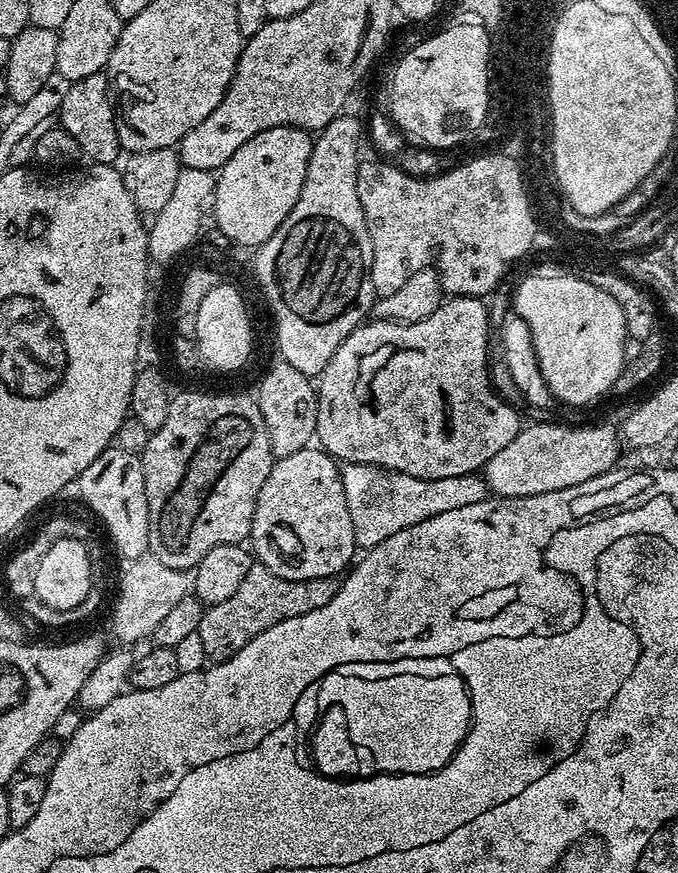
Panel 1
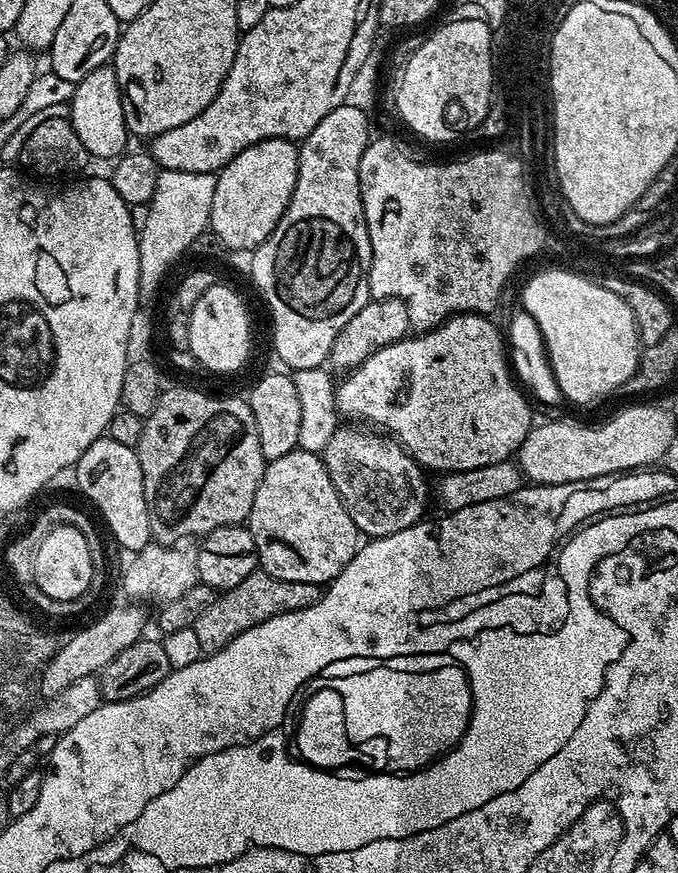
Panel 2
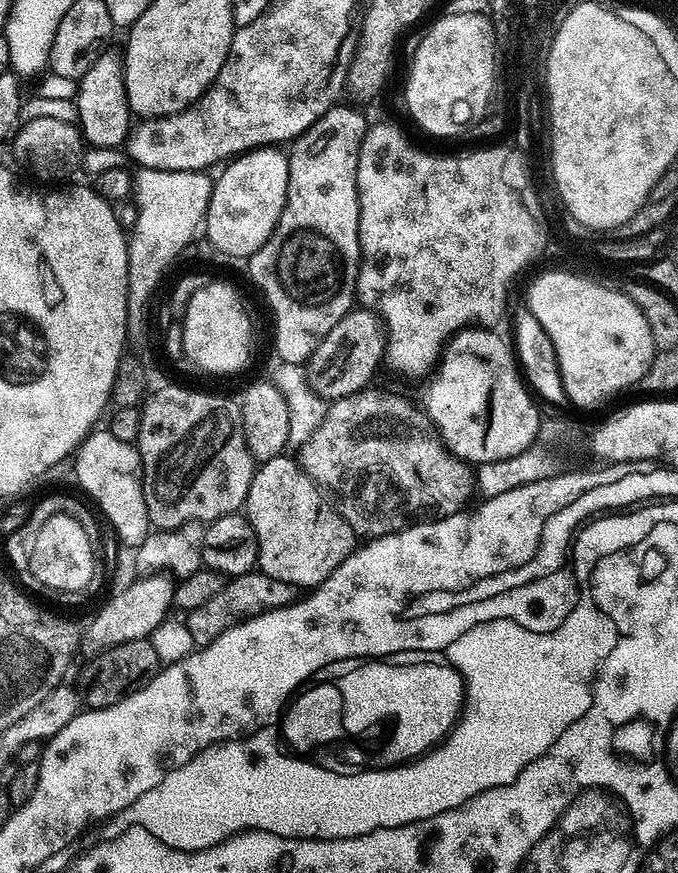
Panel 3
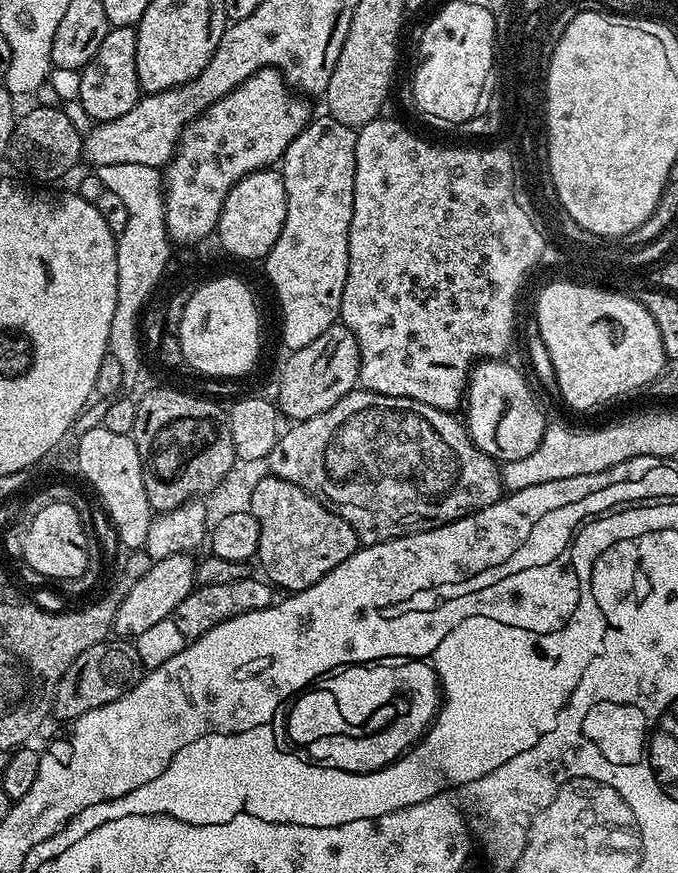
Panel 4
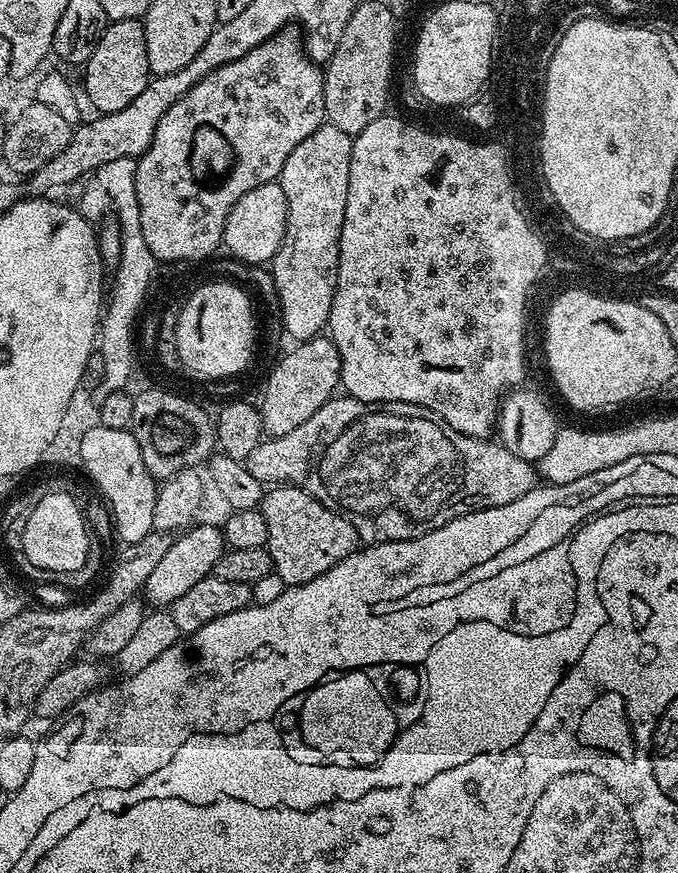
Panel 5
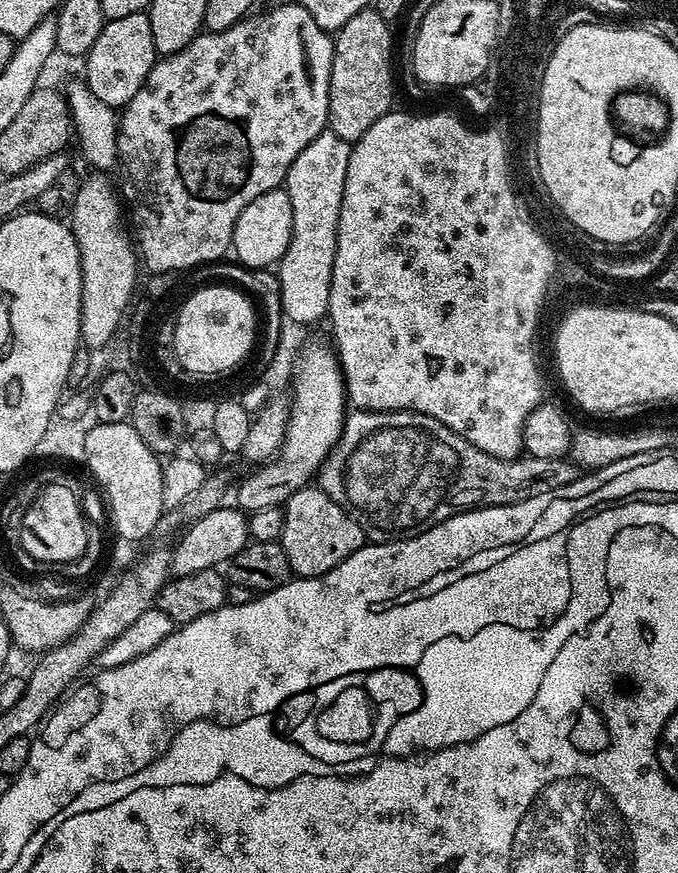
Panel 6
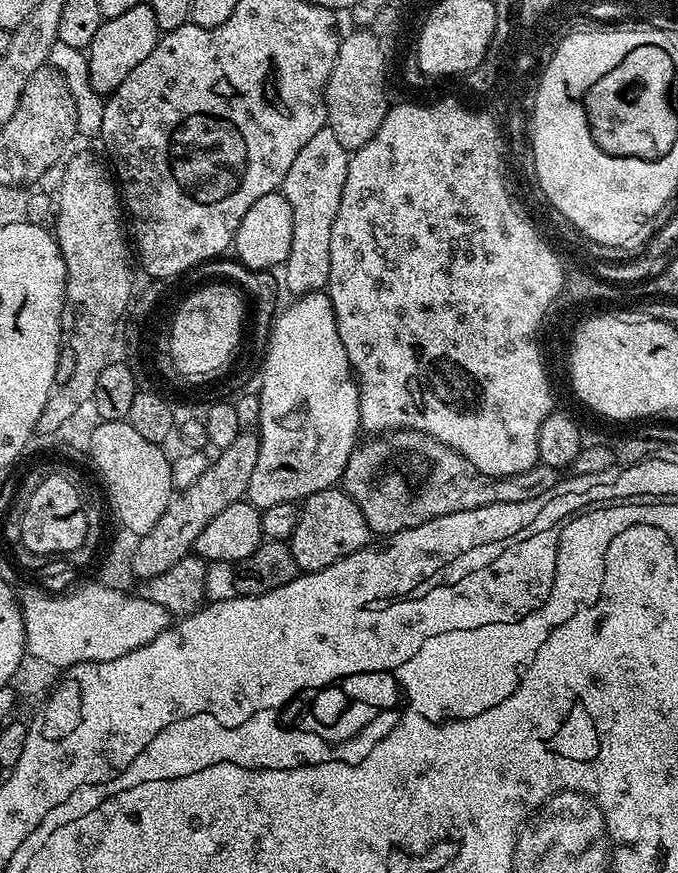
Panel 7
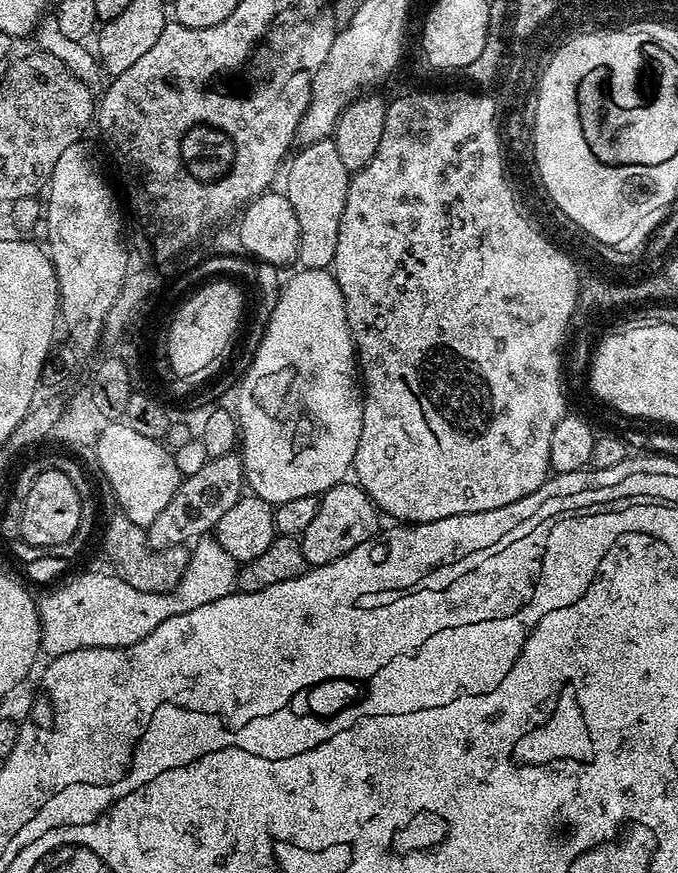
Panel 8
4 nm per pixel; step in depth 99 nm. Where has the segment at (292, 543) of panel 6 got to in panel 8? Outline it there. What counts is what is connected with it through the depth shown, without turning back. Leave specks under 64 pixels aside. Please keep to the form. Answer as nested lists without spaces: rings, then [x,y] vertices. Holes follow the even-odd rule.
[[[336,484],[322,493],[318,514],[311,520],[310,527],[298,537],[302,554],[306,554],[306,562],[313,568],[333,564],[338,558],[350,554],[354,546],[362,546],[362,542],[373,539],[381,531],[380,520],[382,516],[376,503],[361,490],[359,484]]]

